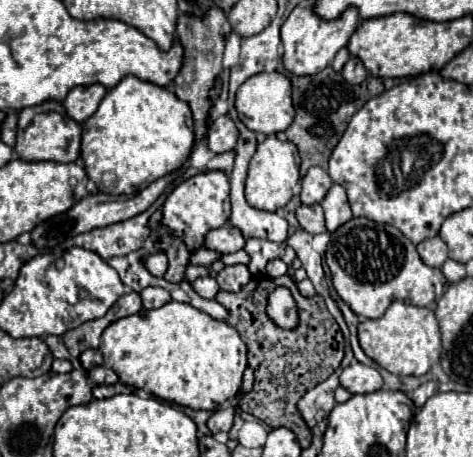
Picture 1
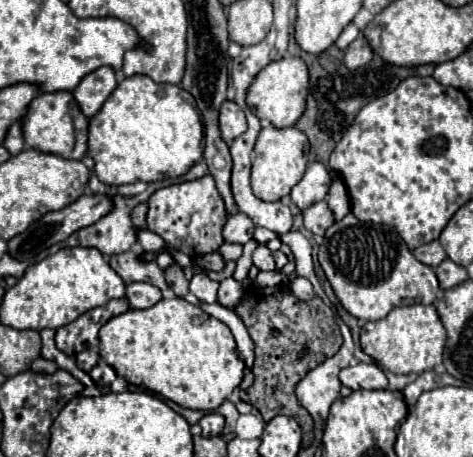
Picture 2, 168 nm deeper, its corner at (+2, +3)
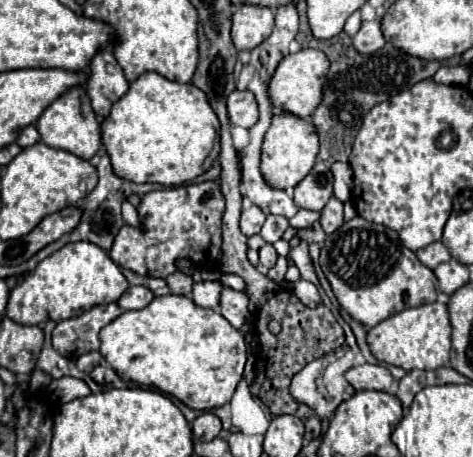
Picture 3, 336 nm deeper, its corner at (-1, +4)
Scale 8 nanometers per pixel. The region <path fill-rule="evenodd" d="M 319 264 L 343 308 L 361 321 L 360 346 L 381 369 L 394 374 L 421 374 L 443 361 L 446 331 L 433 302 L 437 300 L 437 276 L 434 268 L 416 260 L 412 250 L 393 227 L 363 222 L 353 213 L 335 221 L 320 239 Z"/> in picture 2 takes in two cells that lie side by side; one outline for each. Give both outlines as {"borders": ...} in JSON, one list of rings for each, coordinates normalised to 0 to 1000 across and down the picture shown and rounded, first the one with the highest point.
{"borders":[[[[740,466],[691,501],[672,551],[672,573],[712,656],[763,707],[814,696],[837,667],[905,667],[924,656],[918,586],[879,569],[831,497],[767,486]]],[[[918,665],[837,667],[814,696],[767,705],[761,722],[761,757],[805,807],[833,818],[890,818],[915,810],[937,790],[943,724]]]]}

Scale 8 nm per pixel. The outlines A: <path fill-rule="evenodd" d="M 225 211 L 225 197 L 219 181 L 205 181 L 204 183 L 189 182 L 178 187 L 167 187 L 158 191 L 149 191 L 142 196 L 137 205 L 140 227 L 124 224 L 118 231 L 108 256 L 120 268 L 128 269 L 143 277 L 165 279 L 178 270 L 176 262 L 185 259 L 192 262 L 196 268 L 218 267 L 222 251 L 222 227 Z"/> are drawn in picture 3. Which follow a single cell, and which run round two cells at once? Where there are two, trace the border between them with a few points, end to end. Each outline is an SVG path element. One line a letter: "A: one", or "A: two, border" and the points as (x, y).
A: one

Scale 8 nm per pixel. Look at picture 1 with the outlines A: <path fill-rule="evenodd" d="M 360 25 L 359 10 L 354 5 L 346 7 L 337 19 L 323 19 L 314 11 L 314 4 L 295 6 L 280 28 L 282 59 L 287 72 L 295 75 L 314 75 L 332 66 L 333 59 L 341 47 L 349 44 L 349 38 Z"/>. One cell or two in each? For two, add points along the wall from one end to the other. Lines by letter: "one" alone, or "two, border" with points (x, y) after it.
A: one

